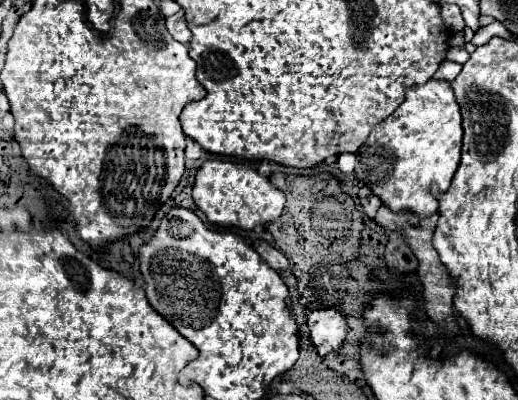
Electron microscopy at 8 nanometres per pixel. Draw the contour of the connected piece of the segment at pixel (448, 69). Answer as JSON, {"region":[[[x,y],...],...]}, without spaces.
{"region":[[[443,61],[441,67],[437,69],[437,79],[441,81],[453,81],[461,71],[461,65],[459,63],[453,63],[453,61]]]}

